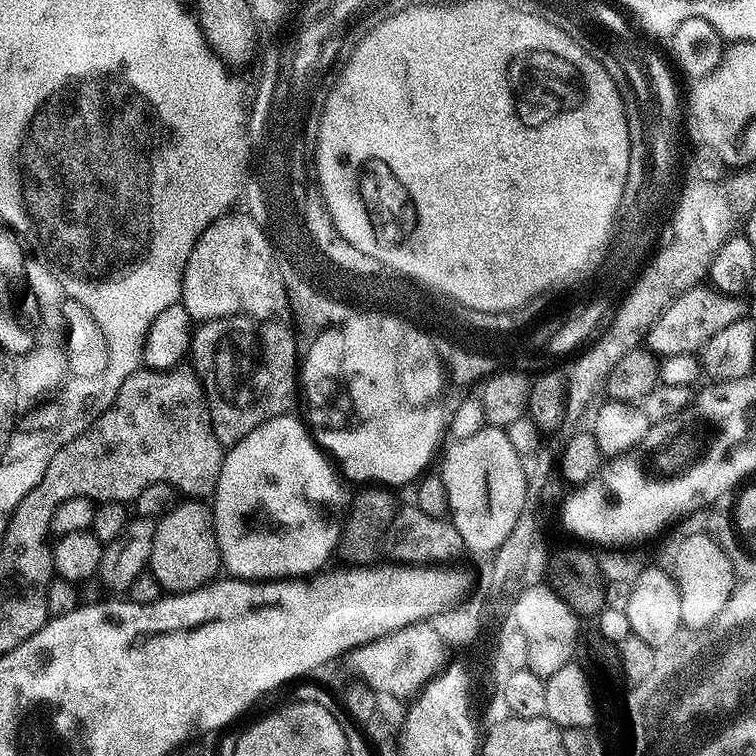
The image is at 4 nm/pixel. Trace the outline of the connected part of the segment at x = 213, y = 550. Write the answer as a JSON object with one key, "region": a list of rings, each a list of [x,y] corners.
{"region":[[[177,503],[175,508],[156,520],[147,571],[168,594],[201,588],[221,575],[220,551],[216,532],[212,529],[212,513],[203,503]]]}

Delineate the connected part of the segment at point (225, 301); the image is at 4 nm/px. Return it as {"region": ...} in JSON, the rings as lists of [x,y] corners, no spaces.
{"region":[[[233,210],[227,216],[220,216],[198,238],[182,278],[180,303],[184,305],[193,321],[217,320],[223,316],[243,314],[260,320],[276,318],[280,311],[289,307],[289,299],[276,267],[274,244],[268,241],[265,229],[256,229],[254,218],[247,211]]]}

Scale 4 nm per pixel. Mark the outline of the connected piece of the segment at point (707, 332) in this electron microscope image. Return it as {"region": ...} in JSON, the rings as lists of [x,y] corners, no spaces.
{"region":[[[697,286],[686,290],[650,326],[646,337],[647,351],[657,358],[673,356],[674,354],[699,353],[718,330],[730,326],[730,322],[741,319],[745,315],[743,299],[733,295],[723,295],[710,286]]]}

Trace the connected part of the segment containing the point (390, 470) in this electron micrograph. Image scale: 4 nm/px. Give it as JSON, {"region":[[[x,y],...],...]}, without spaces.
{"region":[[[290,308],[290,318],[293,320],[291,323],[294,325],[298,349],[298,388],[302,400],[304,396],[308,403],[306,424],[312,439],[335,461],[345,481],[357,480],[360,486],[411,485],[428,468],[427,464],[437,459],[439,445],[436,436],[444,436],[440,432],[440,408],[436,408],[436,392],[440,392],[440,364],[436,364],[432,344],[428,344],[420,332],[412,332],[408,324],[400,324],[400,320],[384,320],[384,316],[360,316],[360,312],[348,312],[348,308]]]}

